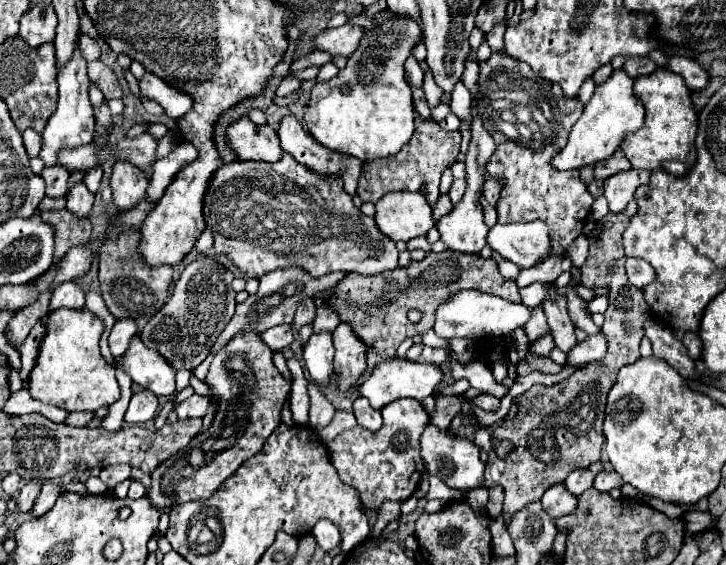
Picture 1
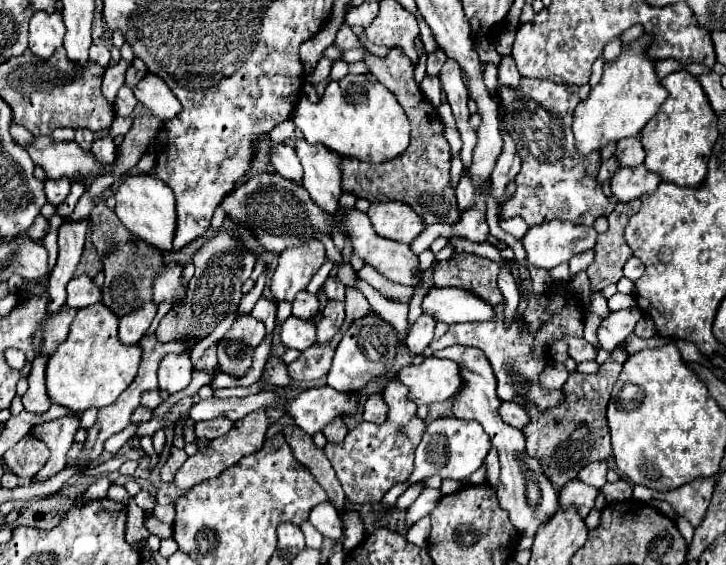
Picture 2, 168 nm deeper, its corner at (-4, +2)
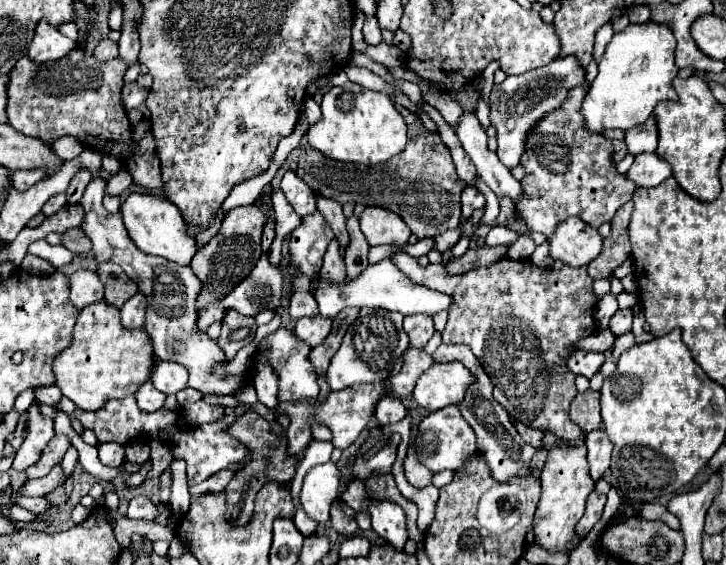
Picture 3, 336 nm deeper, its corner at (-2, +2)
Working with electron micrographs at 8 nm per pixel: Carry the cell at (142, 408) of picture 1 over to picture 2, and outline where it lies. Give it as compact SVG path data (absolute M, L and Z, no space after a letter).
M149 391L149 393L143 393L143 395L141 395L141 407L149 409L149 411L155 409L159 403L161 403L159 391Z

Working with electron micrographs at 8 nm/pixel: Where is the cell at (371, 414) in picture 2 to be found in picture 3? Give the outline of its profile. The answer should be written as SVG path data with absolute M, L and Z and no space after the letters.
M385 395L379 405L377 405L377 411L375 411L375 417L379 421L379 425L387 425L387 423L397 423L401 419L407 417L405 413L405 403L397 397L391 397L391 395Z

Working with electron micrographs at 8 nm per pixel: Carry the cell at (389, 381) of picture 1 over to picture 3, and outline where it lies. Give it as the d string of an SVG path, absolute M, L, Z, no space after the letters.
M439 363L419 377L413 397L423 409L439 411L451 403L461 403L473 383L475 377L461 363Z

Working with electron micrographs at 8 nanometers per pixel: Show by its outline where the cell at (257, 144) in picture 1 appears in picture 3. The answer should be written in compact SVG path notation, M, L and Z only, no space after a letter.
M287 171L283 175L281 181L281 191L285 193L287 201L291 203L291 207L303 217L303 215L311 215L315 213L315 195L311 193L311 189L307 189L305 181L299 181L299 177L293 171Z

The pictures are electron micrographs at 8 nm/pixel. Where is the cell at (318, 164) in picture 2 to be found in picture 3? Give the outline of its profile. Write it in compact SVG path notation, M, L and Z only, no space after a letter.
M317 197L317 209L325 215L325 219L331 225L331 229L333 229L339 245L343 249L347 249L347 245L349 245L349 233L345 229L345 215L341 211L341 205L337 201L327 201L323 197Z

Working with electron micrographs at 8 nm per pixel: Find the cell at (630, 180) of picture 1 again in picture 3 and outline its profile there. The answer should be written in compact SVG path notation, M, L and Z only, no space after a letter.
M643 153L635 157L627 177L639 187L657 187L671 177L671 165L663 161L657 153Z

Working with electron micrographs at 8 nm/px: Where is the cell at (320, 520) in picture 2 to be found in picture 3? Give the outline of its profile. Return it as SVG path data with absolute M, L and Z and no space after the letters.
M333 461L307 471L301 487L301 505L317 523L327 523L329 507L339 493L339 471Z

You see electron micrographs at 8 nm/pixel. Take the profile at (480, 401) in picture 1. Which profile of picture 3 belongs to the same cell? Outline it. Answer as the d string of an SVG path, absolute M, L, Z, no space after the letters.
M517 423L515 429L517 429L519 435L523 437L523 441L527 441L531 447L535 447L535 449L541 449L541 447L543 447L543 431L531 429L531 427L523 425L523 423Z

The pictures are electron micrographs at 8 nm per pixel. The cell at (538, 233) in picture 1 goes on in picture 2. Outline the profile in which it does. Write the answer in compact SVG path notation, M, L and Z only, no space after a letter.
M563 221L539 223L527 229L521 243L527 251L527 261L533 267L553 269L569 261L573 255L595 247L597 231L587 225L573 225Z

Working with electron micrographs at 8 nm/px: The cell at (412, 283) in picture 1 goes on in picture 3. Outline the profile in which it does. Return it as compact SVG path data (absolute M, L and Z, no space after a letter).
M481 245L481 247L473 247L463 257L447 261L445 269L447 269L449 275L461 275L461 273L467 273L467 271L477 269L477 267L487 267L487 265L503 259L507 255L507 249L509 249L509 245L497 245L497 247Z

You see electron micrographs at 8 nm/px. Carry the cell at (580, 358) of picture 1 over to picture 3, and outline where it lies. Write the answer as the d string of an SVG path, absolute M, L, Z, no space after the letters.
M619 309L613 319L609 321L609 327L615 335L623 335L631 331L631 321L633 321L633 311L631 309Z

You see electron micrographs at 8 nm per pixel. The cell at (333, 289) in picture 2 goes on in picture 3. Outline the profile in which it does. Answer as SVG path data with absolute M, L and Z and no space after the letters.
M333 239L327 247L327 253L323 257L323 267L321 267L321 275L329 281L343 281L345 277L345 261L339 253L339 243Z

